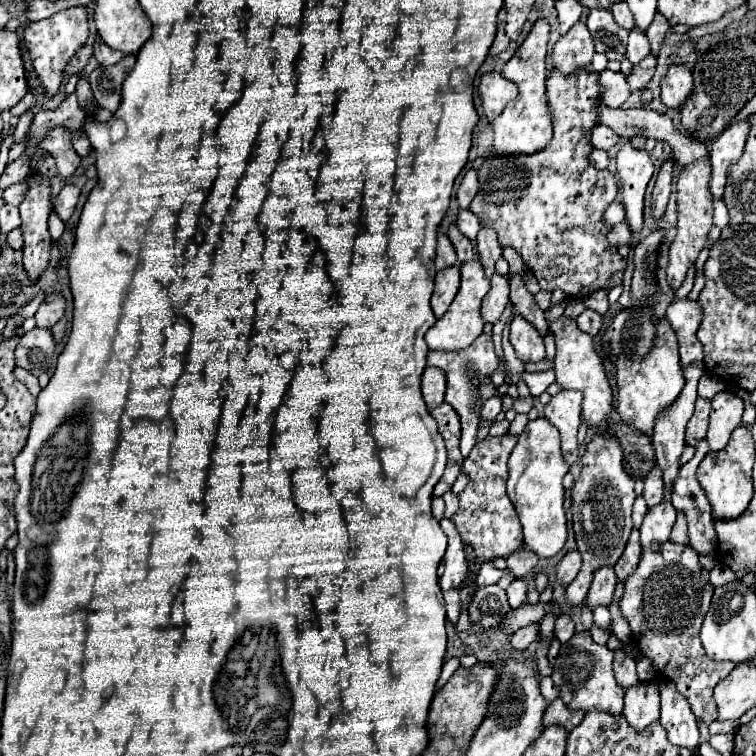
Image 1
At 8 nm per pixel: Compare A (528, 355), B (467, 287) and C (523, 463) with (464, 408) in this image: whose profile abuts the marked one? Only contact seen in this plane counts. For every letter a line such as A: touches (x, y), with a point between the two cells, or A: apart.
A: apart
B: touches (456, 350)
C: apart

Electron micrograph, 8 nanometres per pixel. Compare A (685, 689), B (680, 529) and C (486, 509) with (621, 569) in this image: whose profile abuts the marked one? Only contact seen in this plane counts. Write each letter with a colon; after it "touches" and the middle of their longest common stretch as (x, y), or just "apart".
A: touches (636, 568)
B: apart
C: apart

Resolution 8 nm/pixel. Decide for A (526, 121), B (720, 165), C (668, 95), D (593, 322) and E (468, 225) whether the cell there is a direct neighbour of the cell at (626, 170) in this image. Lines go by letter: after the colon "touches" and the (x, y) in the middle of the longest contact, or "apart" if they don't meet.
A: apart
B: apart
C: apart
D: apart
E: apart

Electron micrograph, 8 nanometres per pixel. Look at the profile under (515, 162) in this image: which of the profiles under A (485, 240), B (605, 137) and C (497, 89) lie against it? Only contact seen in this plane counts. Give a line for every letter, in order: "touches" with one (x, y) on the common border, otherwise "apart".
A: touches (495, 234)
B: touches (588, 136)
C: apart

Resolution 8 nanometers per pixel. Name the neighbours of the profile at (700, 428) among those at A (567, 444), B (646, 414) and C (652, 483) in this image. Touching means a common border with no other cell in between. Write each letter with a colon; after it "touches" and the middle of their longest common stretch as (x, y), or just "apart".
A: apart
B: apart
C: apart

